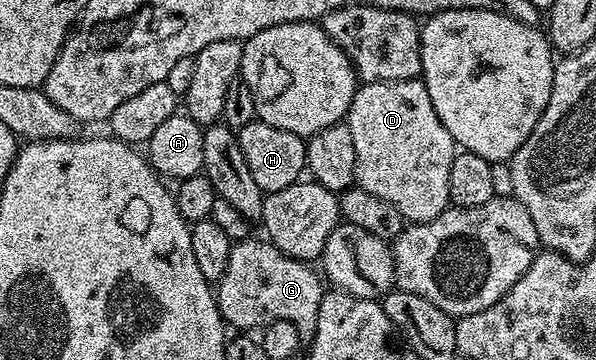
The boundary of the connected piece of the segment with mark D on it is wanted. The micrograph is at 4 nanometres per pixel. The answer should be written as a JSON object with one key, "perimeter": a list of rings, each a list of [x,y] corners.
{"perimeter":[[[422,80],[369,81],[360,84],[355,90],[345,123],[353,134],[353,151],[357,151],[355,185],[358,188],[369,191],[369,195],[377,195],[377,199],[385,199],[385,203],[393,203],[407,223],[432,221],[448,209],[451,205],[449,167],[453,167],[457,146],[453,135],[445,131],[445,123],[437,119],[433,99],[429,99],[429,91]]]}

